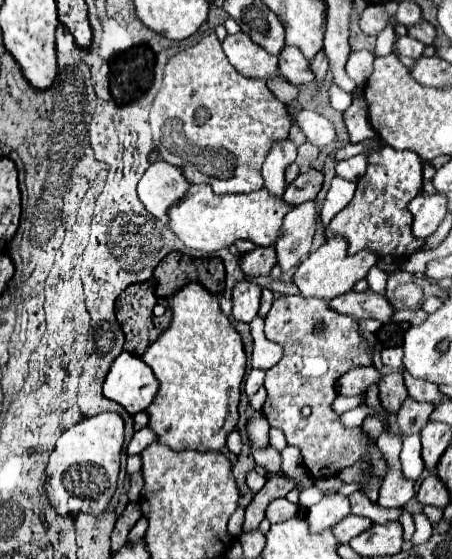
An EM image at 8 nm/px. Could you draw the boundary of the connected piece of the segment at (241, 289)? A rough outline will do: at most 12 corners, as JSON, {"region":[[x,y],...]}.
{"region":[[240,281],[232,293],[232,315],[250,323],[260,309],[260,287]]}

